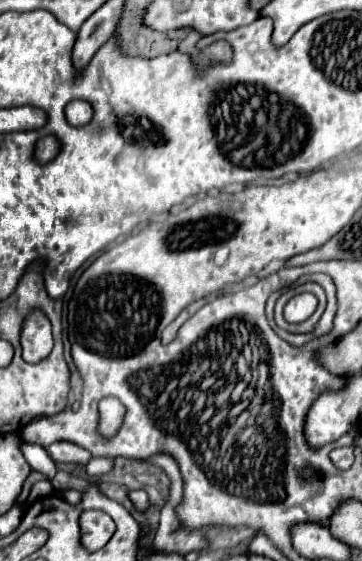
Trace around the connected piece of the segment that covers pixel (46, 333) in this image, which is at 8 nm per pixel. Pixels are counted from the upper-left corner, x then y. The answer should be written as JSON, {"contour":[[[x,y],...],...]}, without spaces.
{"contour":[[[42,311],[28,315],[22,329],[22,358],[27,363],[38,363],[52,351],[52,327]]]}

